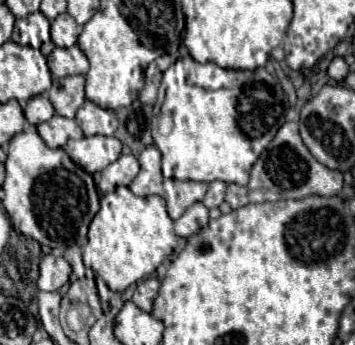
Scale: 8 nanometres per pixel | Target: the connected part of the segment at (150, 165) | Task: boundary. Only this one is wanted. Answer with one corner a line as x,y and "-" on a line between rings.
153,145
151,147
145,147
139,155
139,165
141,165
141,171
139,175
135,177
135,181
129,185
129,189
139,195
139,197
147,197
147,195
169,195
167,199
164,199
167,206
167,201
181,201
181,185
185,185
185,181
191,180
179,180
175,178
165,178
161,171
161,152
159,149
155,149

